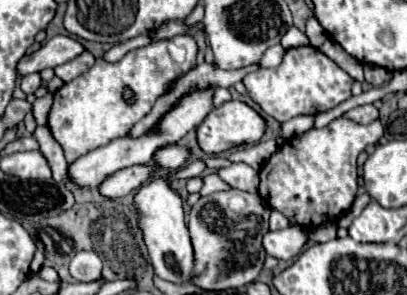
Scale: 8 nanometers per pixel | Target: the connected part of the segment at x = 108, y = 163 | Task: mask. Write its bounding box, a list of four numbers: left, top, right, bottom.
[70,86,214,188]

